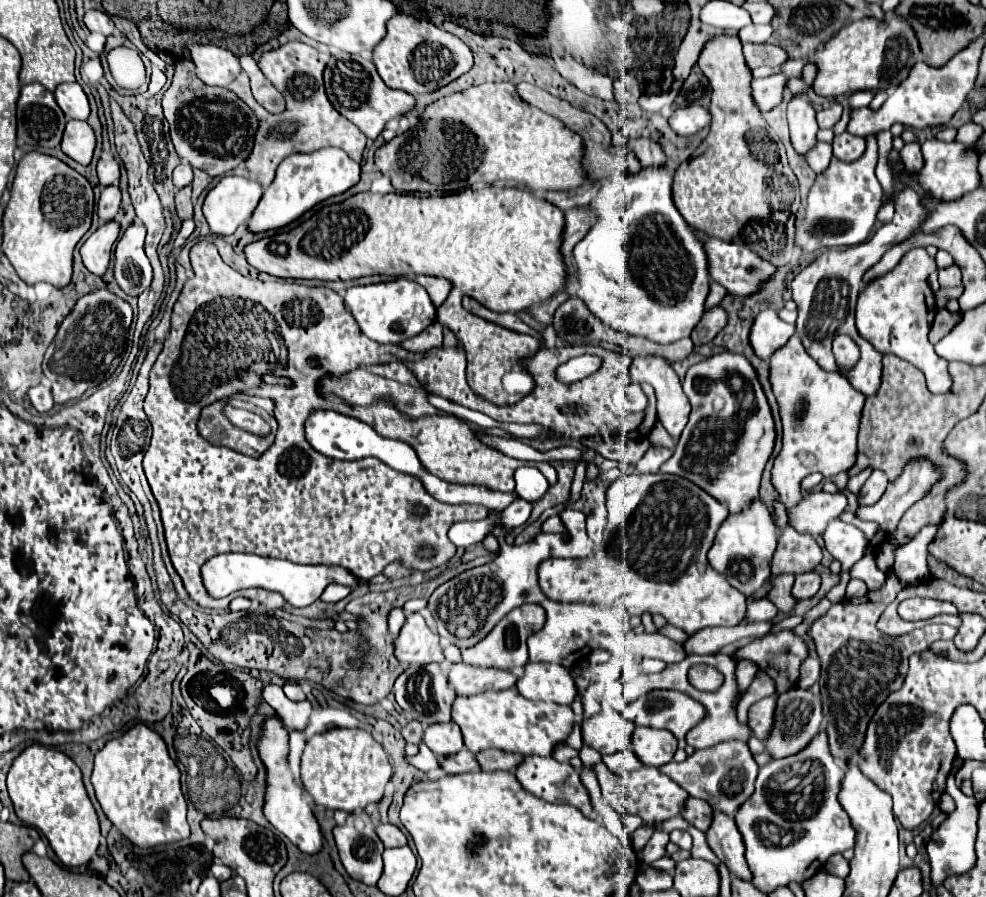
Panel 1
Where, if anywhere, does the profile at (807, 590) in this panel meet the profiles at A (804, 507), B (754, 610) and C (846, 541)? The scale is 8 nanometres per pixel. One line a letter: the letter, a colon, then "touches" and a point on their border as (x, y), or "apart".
A: apart
B: apart
C: apart

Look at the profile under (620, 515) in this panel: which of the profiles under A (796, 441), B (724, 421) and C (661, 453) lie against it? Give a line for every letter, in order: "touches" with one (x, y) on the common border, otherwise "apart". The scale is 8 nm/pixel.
A: apart
B: touches (699, 487)
C: touches (644, 473)

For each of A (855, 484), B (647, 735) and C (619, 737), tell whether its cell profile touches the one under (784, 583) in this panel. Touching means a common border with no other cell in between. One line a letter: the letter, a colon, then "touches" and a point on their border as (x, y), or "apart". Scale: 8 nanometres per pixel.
A: apart
B: apart
C: apart

